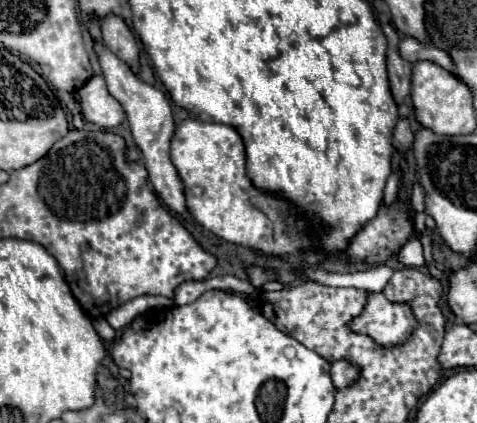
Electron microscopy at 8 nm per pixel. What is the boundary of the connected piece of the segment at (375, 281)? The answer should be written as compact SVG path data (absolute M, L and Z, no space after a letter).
M381 264L381 266L373 266L369 270L363 270L363 272L351 272L351 274L305 270L303 276L309 280L315 280L319 284L325 284L325 286L353 286L353 288L361 288L367 292L381 292L385 288L385 284L389 282L389 278L393 276L393 270Z

